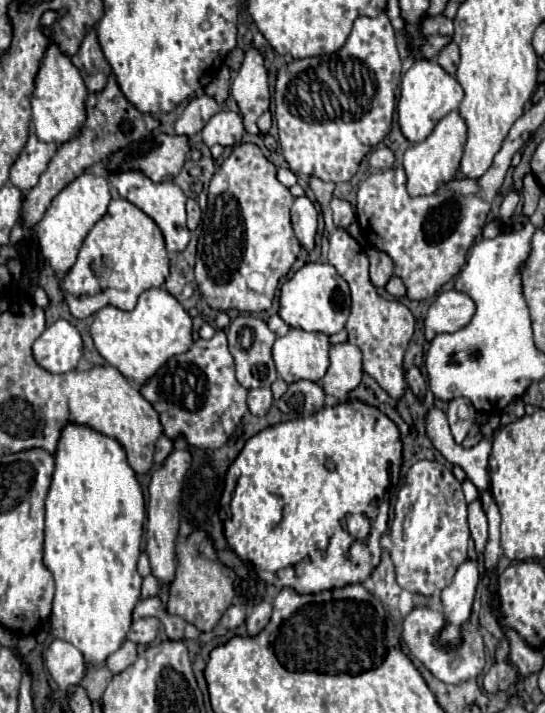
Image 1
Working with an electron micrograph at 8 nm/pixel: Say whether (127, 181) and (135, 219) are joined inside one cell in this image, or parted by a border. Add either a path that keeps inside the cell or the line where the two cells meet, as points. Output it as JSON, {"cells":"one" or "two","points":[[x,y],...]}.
{"cells":"two","points":[[115,193],[137,206],[139,210],[142,210],[157,224],[159,230],[163,233],[165,248],[170,255]]}

